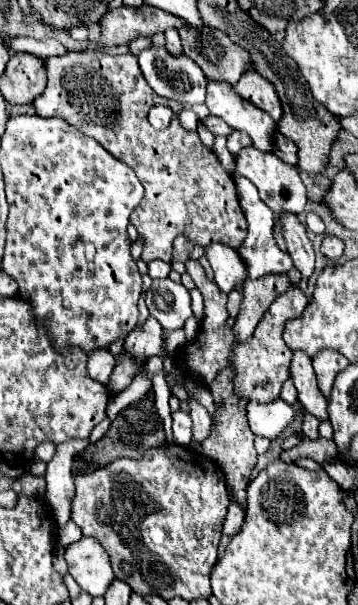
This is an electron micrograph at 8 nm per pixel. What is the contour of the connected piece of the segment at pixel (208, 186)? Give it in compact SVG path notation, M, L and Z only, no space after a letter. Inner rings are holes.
M68 52L66 56L60 58L46 58L46 90L42 96L34 100L36 114L42 118L64 118L72 126L80 128L84 134L92 136L98 140L114 158L120 162L128 164L138 180L144 186L144 198L134 208L130 214L130 222L136 226L138 234L144 238L144 252L142 260L152 262L152 260L172 260L172 242L176 236L186 236L198 246L210 246L214 242L228 244L232 248L240 248L244 238L246 238L246 218L244 212L238 204L238 192L234 186L234 180L230 174L222 168L220 160L216 154L208 152L196 132L186 132L180 122L178 122L178 112L182 106L176 100L166 100L160 96L154 96L154 90L146 84L138 60L132 54L122 54L122 56L110 56L102 52ZM164 104L172 108L174 118L170 126L162 132L154 130L152 124L148 122L148 112L152 106Z

